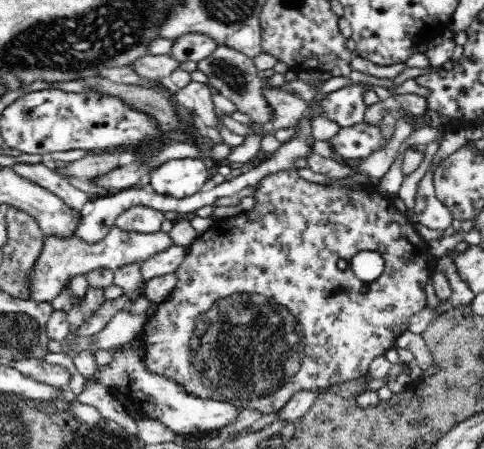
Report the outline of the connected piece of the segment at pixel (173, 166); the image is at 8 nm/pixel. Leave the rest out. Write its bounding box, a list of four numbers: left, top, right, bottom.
[149,158,209,197]

